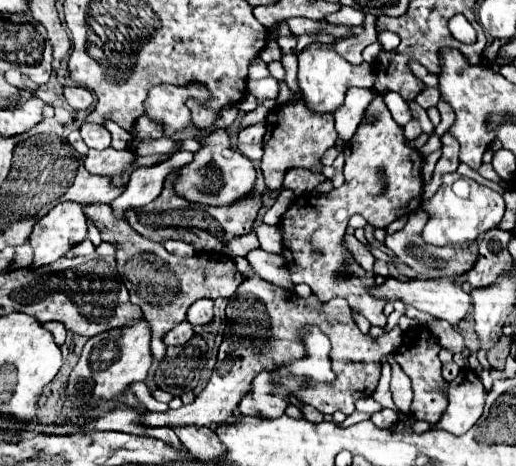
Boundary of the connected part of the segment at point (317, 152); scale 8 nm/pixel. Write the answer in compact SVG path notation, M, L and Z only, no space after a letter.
M299 99L295 103L277 105L273 111L269 111L265 125L267 125L267 133L263 141L265 155L261 159L261 169L269 189L281 189L283 177L289 167L307 167L315 173L321 173L321 169L325 167L321 159L337 139L333 113L315 113L305 105L303 99Z

